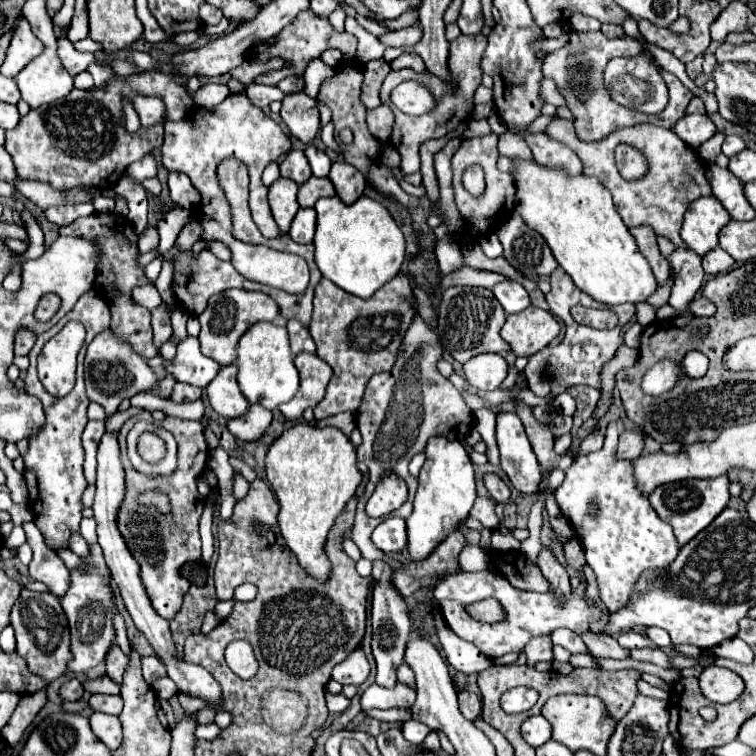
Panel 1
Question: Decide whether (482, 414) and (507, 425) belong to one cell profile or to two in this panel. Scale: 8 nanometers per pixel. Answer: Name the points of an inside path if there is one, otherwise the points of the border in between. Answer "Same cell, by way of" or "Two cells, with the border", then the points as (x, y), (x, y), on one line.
Two cells, with the border (497, 414), (497, 429), (495, 436), (496, 443), (498, 446), (497, 452), (499, 452), (500, 458), (499, 466)

